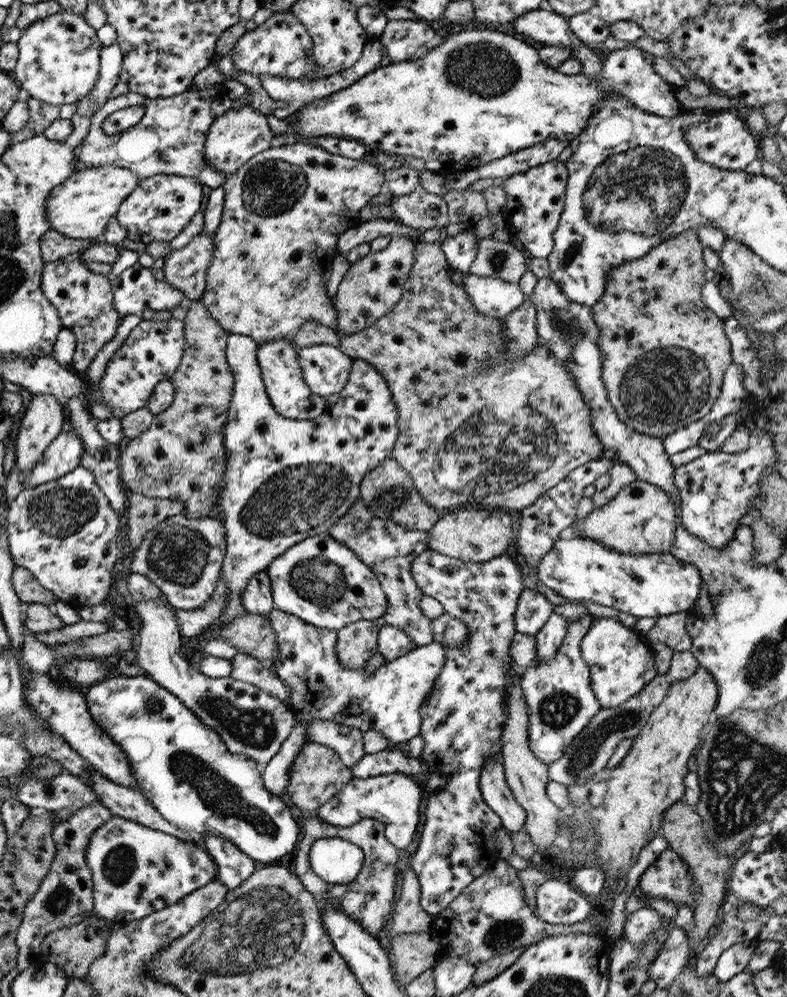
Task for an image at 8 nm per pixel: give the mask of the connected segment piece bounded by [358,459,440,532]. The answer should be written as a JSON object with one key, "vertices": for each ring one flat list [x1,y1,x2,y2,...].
{"vertices":[[382,460,361,479,358,501,363,503,373,519,391,520,406,530,429,531,440,518,440,513,429,507,416,492,408,472,393,460]]}

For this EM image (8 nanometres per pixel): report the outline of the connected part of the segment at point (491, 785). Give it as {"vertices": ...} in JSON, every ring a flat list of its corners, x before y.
{"vertices":[[500,756,491,757,483,765,478,785,483,802,500,818,501,828,509,833,523,828,526,814,506,785]]}

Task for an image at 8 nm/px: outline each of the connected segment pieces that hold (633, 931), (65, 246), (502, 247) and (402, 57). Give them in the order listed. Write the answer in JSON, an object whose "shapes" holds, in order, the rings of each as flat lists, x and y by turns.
{"shapes":[[[645,906,625,917,621,936,634,946,642,946,644,940,650,936,650,932,654,932,660,926,662,926,662,918,658,912]],[[47,230,39,237,39,248,41,260,53,262,58,258,80,253,90,244,100,243,100,239,92,238,72,239,63,236,60,232]],[[490,236,477,238,476,255,470,264,471,275,492,276,505,282,517,283,527,270,525,256,514,241,501,242]],[[389,20,383,33,377,37,383,45,389,63,401,63,421,57,441,43,427,22,421,20]]]}

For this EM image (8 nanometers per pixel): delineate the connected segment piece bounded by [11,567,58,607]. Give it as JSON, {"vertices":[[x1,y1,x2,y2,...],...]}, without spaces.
{"vertices":[[15,567,11,571,11,582,18,599,27,603,41,603,52,607,58,598,46,588,25,568]]}

